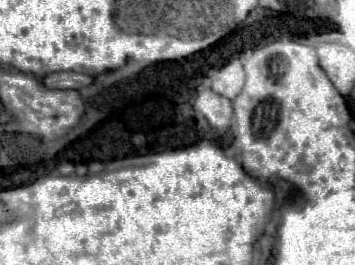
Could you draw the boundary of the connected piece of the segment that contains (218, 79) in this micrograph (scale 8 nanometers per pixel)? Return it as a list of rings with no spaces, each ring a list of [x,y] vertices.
[[[233,58],[223,68],[217,70],[217,74],[213,76],[213,82],[211,82],[211,90],[223,98],[233,100],[241,92],[243,82],[245,82],[243,66],[241,66],[239,58]]]

